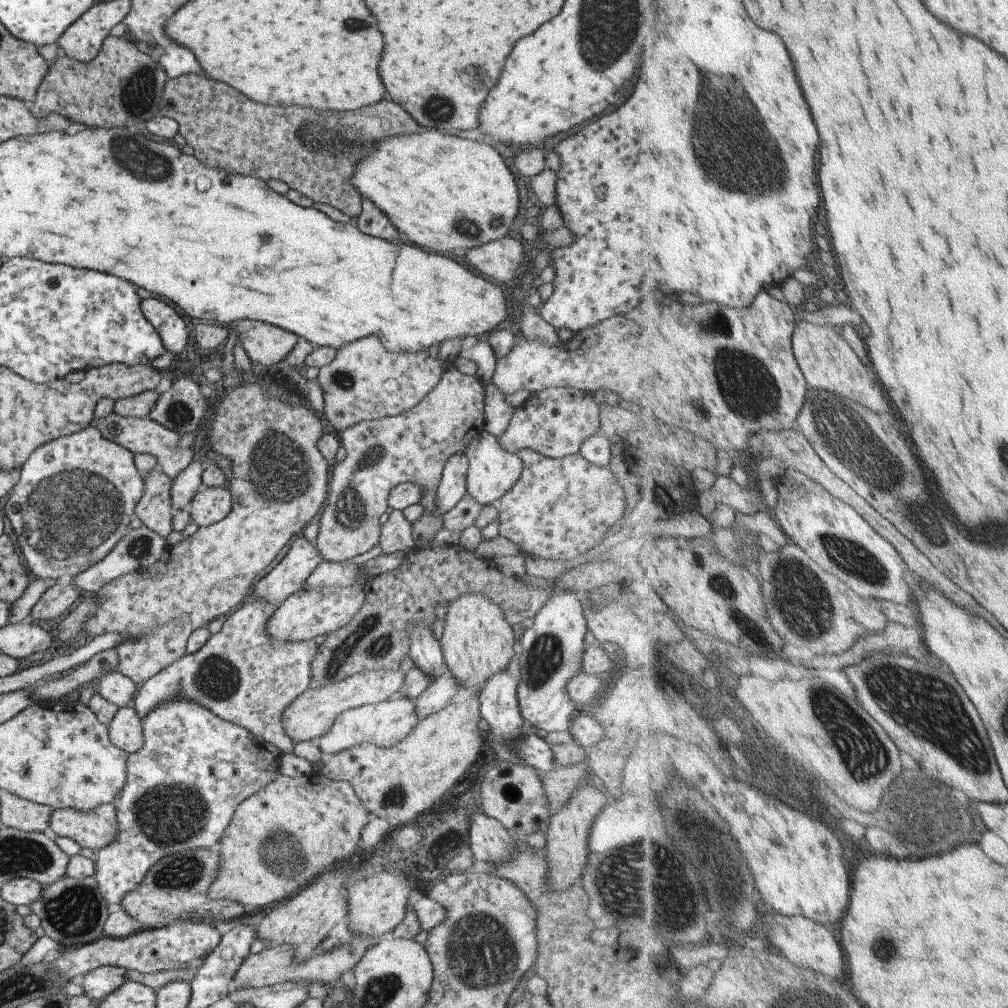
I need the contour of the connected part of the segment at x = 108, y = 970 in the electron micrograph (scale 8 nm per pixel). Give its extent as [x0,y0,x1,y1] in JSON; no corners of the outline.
[79,966,127,1003]

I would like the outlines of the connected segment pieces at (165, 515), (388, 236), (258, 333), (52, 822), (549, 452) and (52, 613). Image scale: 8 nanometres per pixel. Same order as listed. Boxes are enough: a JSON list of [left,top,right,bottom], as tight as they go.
[[133,468,174,539],[357,198,401,240],[235,320,298,367],[48,803,117,853],[495,387,598,459],[27,583,82,620]]

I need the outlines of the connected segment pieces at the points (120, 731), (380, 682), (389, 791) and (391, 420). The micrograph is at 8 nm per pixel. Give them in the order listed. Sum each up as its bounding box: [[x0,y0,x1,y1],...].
[[107,705,143,755],[280,669,404,744],[314,695,485,829],[313,364,484,563]]

